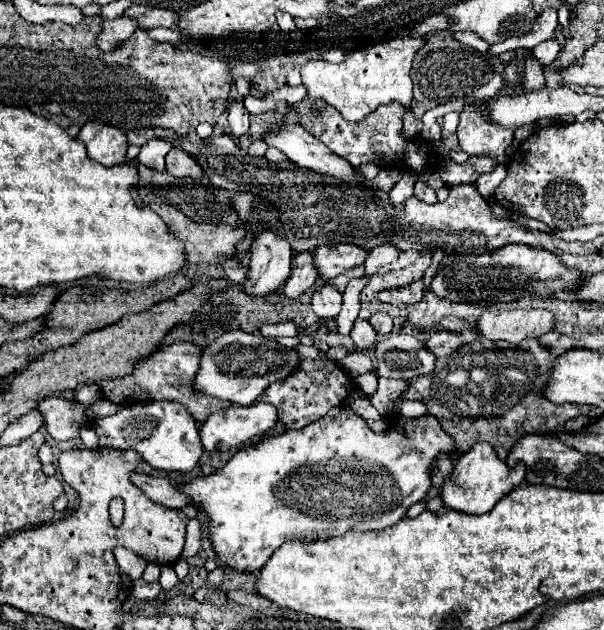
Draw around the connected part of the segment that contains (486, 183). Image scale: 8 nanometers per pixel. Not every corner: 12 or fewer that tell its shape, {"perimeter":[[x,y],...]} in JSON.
{"perimeter":[[499,163],[481,175],[473,185],[487,199],[505,179],[507,167]]}

